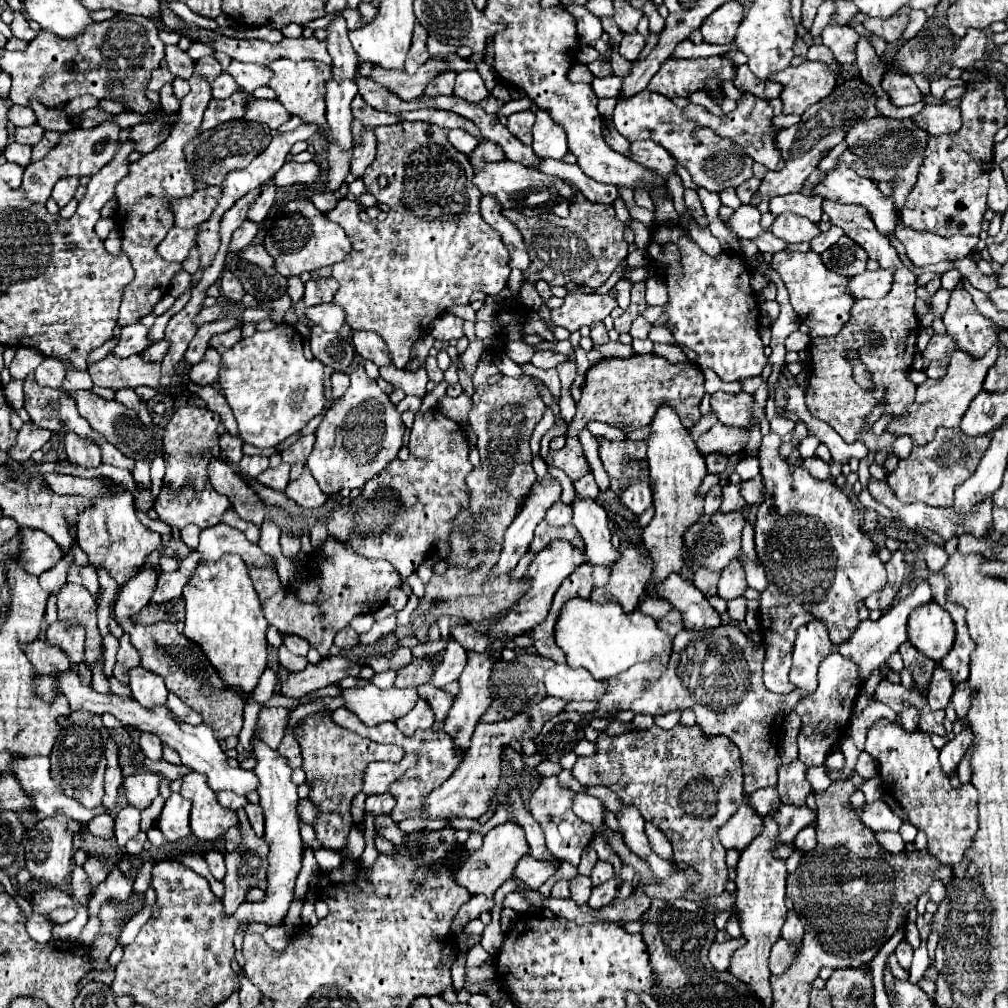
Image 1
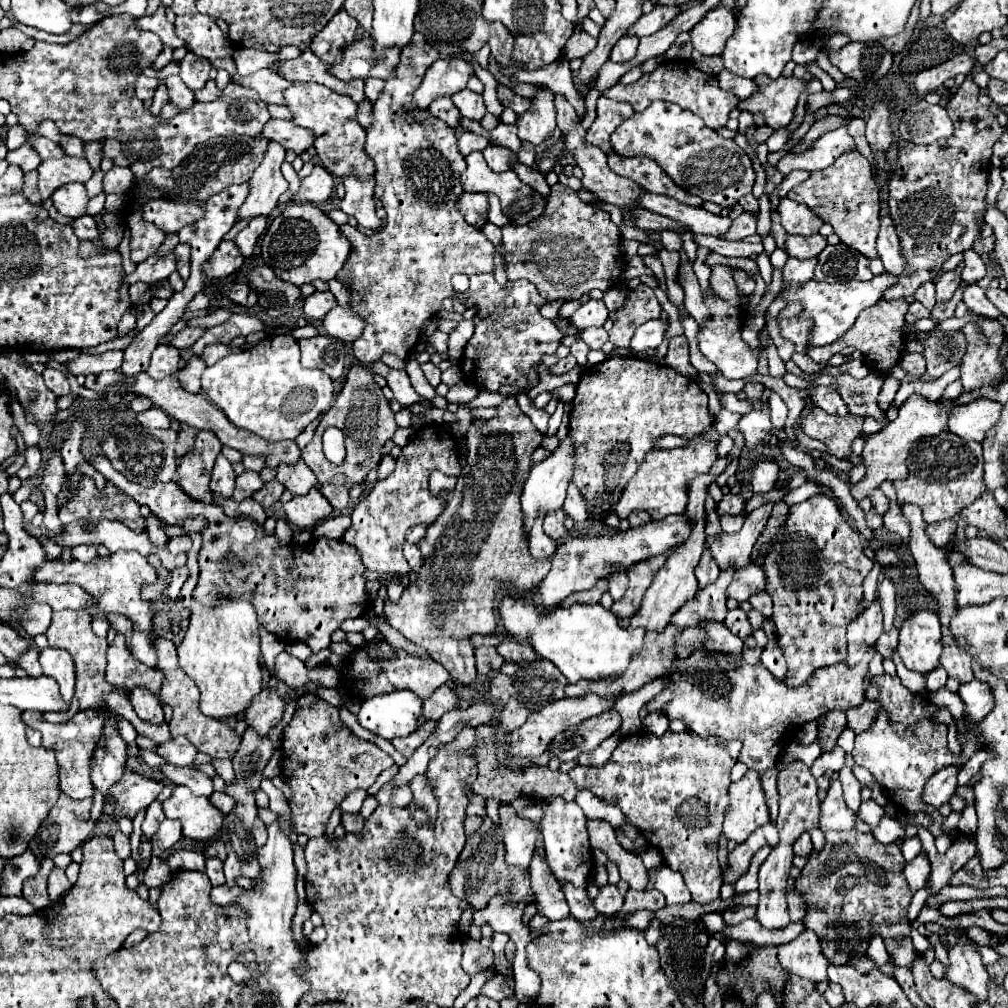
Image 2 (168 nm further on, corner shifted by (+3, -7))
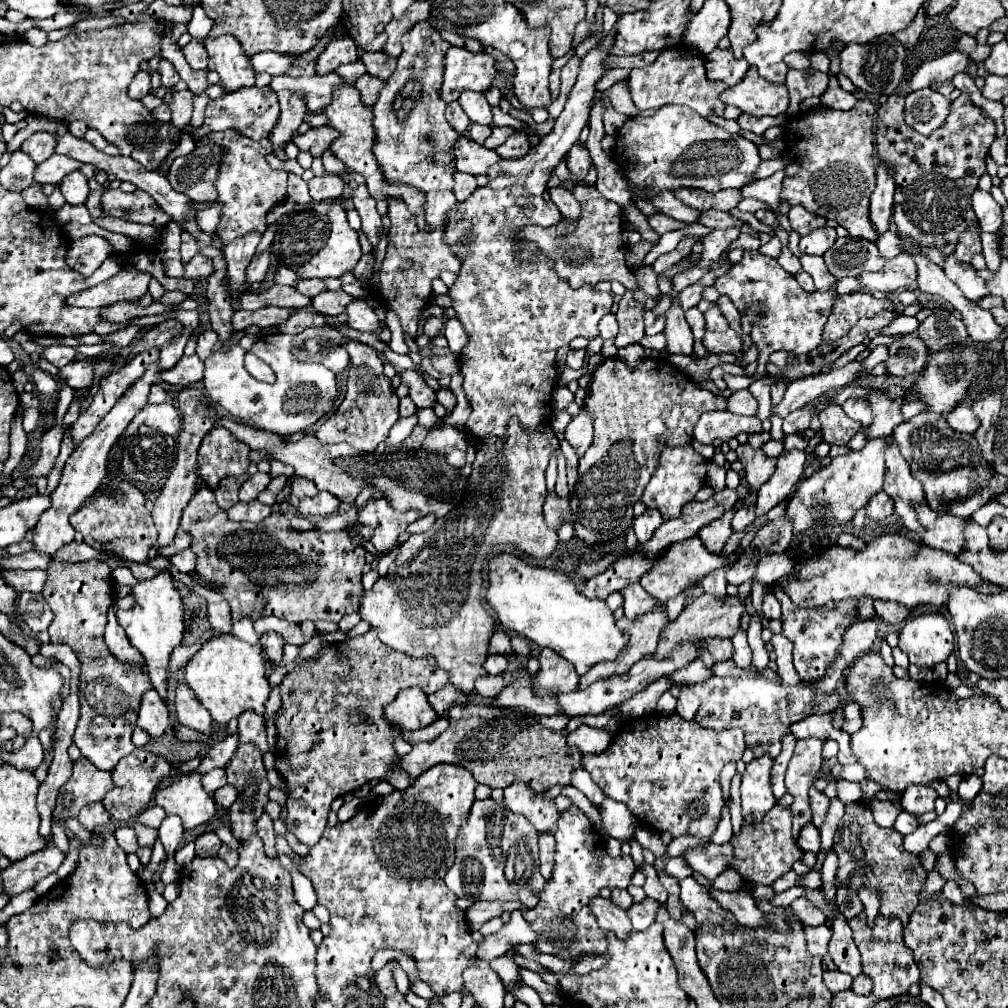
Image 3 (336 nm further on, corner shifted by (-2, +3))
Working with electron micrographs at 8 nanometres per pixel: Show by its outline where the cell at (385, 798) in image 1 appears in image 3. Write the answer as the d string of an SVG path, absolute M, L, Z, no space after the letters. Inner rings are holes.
M454 704L450 708L450 726L434 742L416 744L410 754L402 756L400 770L414 782L428 768L450 762L468 768L478 784L490 788L506 788L512 782L524 782L534 792L546 792L560 784L570 786L572 772L580 768L582 754L570 752L566 732L548 730L538 722L538 716L516 708L494 708L488 704Z

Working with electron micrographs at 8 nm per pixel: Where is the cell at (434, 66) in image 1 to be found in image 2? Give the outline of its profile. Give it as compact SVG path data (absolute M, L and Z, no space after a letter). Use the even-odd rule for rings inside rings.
M461 58L437 60L425 74L421 86L413 94L413 102L419 108L427 108L435 98L453 96L455 92L467 88L469 76L473 76L473 64Z

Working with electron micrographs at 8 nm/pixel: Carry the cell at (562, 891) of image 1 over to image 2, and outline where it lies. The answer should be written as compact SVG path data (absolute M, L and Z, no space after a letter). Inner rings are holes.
M539 854L533 856L531 866L531 890L537 896L537 912L547 916L549 920L563 920L569 916L569 906L565 902L565 896L561 892L559 882L549 872L547 862L539 858Z

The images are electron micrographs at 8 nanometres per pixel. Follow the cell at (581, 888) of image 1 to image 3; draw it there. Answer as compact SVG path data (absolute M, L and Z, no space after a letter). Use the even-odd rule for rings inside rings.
M594 896L588 904L590 912L596 916L598 920L598 926L602 930L610 930L614 932L618 938L624 938L632 926L630 926L630 920L626 916L626 912L622 908L618 908L616 904L612 904L608 898L602 898L602 896Z

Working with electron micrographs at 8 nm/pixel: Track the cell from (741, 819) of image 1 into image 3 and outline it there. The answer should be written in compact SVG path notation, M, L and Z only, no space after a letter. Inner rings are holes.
M754 758L742 772L742 818L748 824L758 824L774 808L776 798L770 790L772 758Z

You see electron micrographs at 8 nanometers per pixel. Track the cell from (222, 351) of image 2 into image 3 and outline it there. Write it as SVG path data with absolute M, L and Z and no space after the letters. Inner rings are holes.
M208 328L208 330L200 332L196 354L198 354L202 360L206 360L206 358L212 354L212 348L214 348L214 344L216 344L216 342L218 342L218 334L216 334L212 328Z

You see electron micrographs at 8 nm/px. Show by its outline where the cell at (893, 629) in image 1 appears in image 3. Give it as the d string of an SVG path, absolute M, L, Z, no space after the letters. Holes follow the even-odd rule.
M732 660L718 662L712 666L712 676L702 682L700 692L700 708L696 712L696 722L702 728L710 730L728 730L728 728L742 728L746 734L746 746L754 752L756 758L768 754L776 758L780 754L780 740L782 736L790 734L790 724L802 720L808 714L826 714L834 712L842 698L838 692L822 694L820 692L820 678L810 682L798 682L794 686L782 684L776 670L756 670L738 668Z

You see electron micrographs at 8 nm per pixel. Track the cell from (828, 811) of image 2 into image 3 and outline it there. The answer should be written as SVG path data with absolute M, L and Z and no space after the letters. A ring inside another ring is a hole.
M812 788L810 804L812 804L812 824L816 828L820 828L824 824L824 818L826 818L828 806L830 806L830 798L826 794L822 794L822 792L818 792L816 788Z

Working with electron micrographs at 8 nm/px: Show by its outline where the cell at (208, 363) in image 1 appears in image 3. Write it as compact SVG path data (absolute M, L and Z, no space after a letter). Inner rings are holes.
M182 356L180 362L170 368L168 372L162 372L162 380L170 382L174 386L190 386L204 378L204 362L194 356Z

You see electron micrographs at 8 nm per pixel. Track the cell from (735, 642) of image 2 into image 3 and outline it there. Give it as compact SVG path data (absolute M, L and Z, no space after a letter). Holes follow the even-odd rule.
M738 628L738 632L732 636L732 644L734 644L734 656L732 656L732 660L740 668L748 668L752 664L752 650L748 646L746 630L744 628Z

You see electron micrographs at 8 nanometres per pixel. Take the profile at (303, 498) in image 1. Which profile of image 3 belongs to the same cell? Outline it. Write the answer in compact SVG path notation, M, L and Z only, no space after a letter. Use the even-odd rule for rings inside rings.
M322 490L316 496L302 498L298 504L298 512L304 516L326 516L338 510L338 506L340 506L340 500L336 500L336 496L332 496L330 492Z

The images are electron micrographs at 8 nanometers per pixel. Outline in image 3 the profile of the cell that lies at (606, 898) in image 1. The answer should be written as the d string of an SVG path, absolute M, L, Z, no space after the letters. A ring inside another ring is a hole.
M614 888L614 890L612 890L610 900L612 900L616 906L624 908L624 910L626 910L626 908L632 904L632 896L630 896L626 890L620 890L620 888Z

